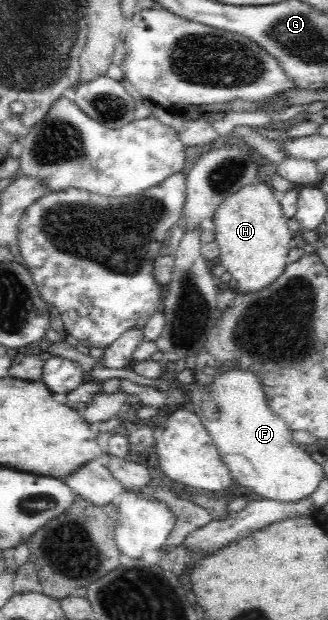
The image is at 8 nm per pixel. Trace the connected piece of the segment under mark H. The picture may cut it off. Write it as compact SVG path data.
M260 179L256 184L242 187L240 191L227 196L226 201L214 212L213 223L220 265L236 279L238 293L253 294L274 283L284 270L286 258L292 249L293 236L288 228L287 217L282 213L277 194L266 179Z

